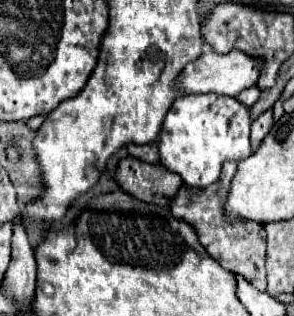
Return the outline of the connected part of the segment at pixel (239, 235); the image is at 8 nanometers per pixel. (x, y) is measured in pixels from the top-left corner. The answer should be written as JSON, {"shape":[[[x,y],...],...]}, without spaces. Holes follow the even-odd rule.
{"shape":[[[225,161],[221,167],[221,177],[215,185],[209,185],[207,189],[187,189],[183,193],[183,185],[177,191],[177,195],[171,201],[171,215],[179,221],[187,221],[197,237],[199,243],[207,249],[207,253],[227,271],[243,275],[255,289],[265,291],[267,287],[265,257],[267,235],[263,225],[255,221],[235,221],[227,223],[223,219],[223,203],[229,191],[229,183],[235,175],[235,161]],[[191,191],[191,193],[189,193]]]}

